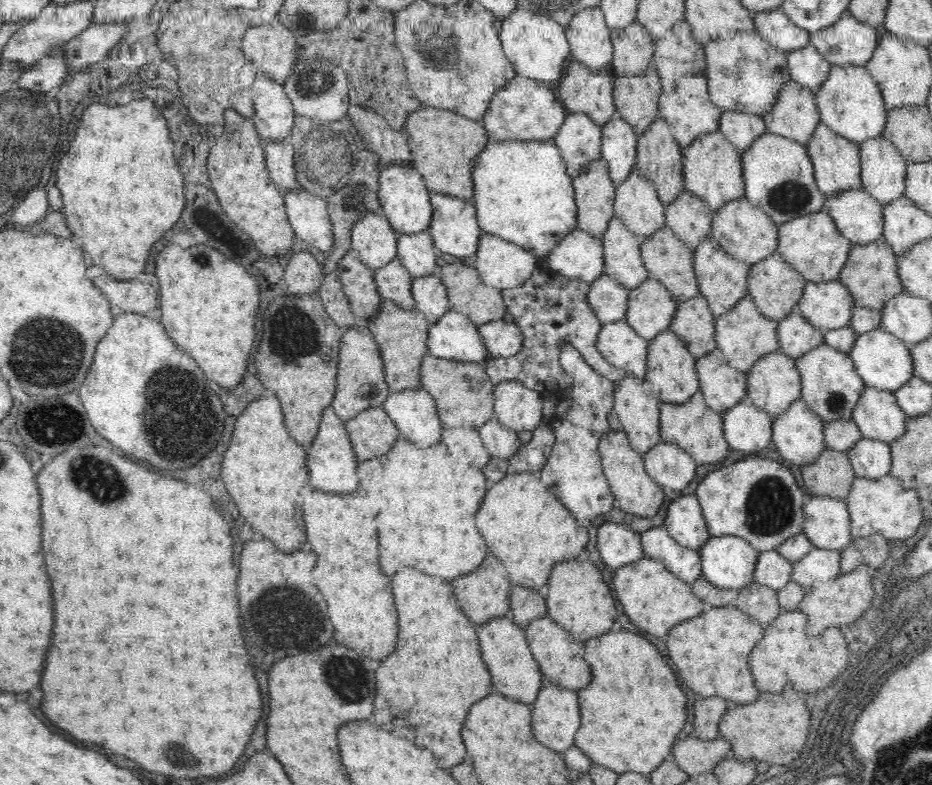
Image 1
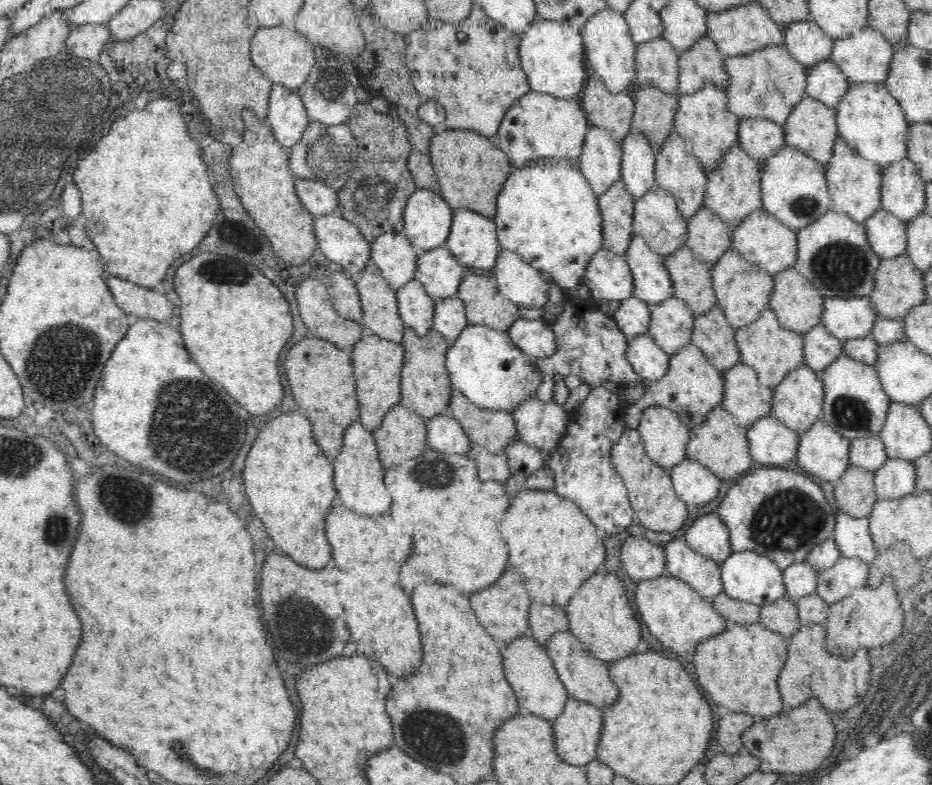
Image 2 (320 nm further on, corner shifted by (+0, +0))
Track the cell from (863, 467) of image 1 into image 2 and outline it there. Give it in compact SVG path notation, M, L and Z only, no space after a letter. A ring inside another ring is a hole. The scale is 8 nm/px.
M887 458L886 462L874 470L874 491L877 498L898 498L913 493L916 469L904 460Z

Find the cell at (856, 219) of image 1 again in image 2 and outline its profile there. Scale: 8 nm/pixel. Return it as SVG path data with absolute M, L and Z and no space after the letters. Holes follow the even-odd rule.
M884 208L865 218L865 237L879 259L906 254L905 223Z

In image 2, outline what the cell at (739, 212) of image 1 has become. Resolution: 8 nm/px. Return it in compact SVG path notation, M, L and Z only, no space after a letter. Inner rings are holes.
M756 209L747 214L739 225L731 229L730 248L757 268L773 275L779 270L793 266L798 254L797 230L778 222L764 209Z

